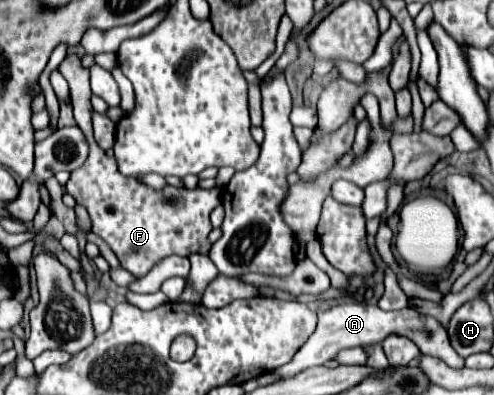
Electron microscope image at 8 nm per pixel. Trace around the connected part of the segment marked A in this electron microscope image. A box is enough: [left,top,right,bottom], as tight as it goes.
[272,303,464,379]

